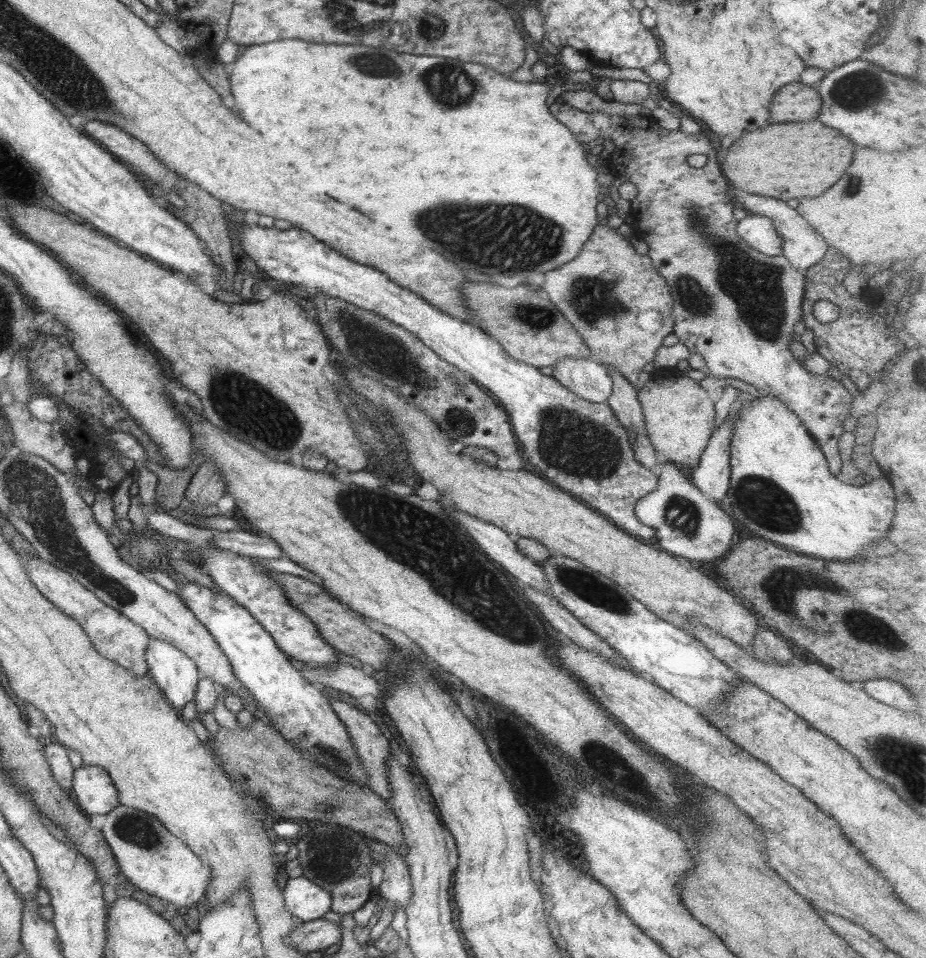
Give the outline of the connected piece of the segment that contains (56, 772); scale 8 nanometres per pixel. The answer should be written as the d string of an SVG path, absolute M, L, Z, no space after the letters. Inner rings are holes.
M56 741L47 742L44 748L44 758L49 764L51 777L57 782L57 786L67 796L71 796L72 778L75 769L69 763L67 748L62 747Z

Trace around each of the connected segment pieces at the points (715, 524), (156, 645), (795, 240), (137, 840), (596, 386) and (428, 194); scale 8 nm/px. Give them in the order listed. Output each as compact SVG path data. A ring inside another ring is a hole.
M665 459L660 461L655 490L637 500L635 516L654 530L657 544L669 555L709 562L722 559L735 543L732 519L683 474L678 474L673 463Z
M149 636L144 648L147 674L175 710L194 698L198 670L190 658L165 641Z
M730 187L731 194L735 194L735 203L738 206L741 206L747 211L747 213L758 214L761 216L769 217L769 220L772 220L772 223L775 225L775 230L777 234L781 237L782 240L782 255L787 259L789 265L795 268L795 271L804 272L809 269L811 266L818 264L818 262L823 258L825 251L828 247L825 244L825 241L821 238L821 235L817 234L814 231L814 228L809 226L798 215L798 212L788 207L785 204L785 201L779 200L767 196L753 196L753 194L743 194L743 192Z
M115 806L105 816L105 824L100 831L110 846L121 874L134 888L164 900L175 908L187 908L205 894L210 868L205 868L206 864L167 832L155 817L130 807Z
M562 358L552 364L550 376L586 402L606 403L612 393L608 370L591 358Z
M277 40L270 43L252 44L244 46L237 54L235 61L229 65L228 71L229 90L235 98L235 106L241 114L242 122L245 122L255 134L261 134L263 142L269 144L269 148L273 148L273 156L277 156L277 160L281 160L281 172L293 172L293 176L297 176L297 180L301 182L293 182L295 188L293 188L293 194L313 194L313 196L329 196L341 204L349 204L353 210L361 212L363 216L371 218L373 222L381 222L385 224L387 228L395 228L399 226L401 230L407 230L407 232L419 232L421 236L425 236L427 240L427 210L429 210L429 248L437 254L441 254L445 260L449 260L451 264L455 264L455 268L461 268L461 270L475 270L479 274L485 274L485 276L505 276L507 280L515 280L515 282L509 282L509 284L518 284L519 280L523 282L526 280L529 274L519 274L519 272L535 272L535 274L549 273L559 266L563 266L565 262L573 260L573 257L580 251L583 243L589 238L589 235L593 232L594 225L598 223L597 215L593 206L597 204L598 184L596 183L596 176L599 173L609 172L605 165L598 165L599 171L591 167L585 159L587 156L587 148L580 142L575 140L575 137L569 129L561 124L554 115L550 112L549 107L545 105L545 97L549 90L553 86L555 80L550 79L546 83L521 83L511 80L509 76L505 76L490 70L483 65L477 65L471 62L459 62L459 60L447 60L447 58L437 58L437 56L411 56L411 54L399 54L399 52L391 52L391 50L385 50L385 48L369 48L369 46L363 46L363 44L307 44L307 42L301 42L301 40Z

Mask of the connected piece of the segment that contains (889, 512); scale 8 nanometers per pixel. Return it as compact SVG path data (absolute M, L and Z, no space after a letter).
M762 394L757 397L757 400L750 397L751 402L734 416L732 420L732 431L730 432L729 441L729 466L730 466L730 481L728 482L728 489L726 496L731 505L731 512L736 520L738 520L745 528L755 532L757 537L764 538L765 540L774 542L784 549L788 549L796 554L805 554L809 557L823 558L823 560L851 560L857 557L871 555L869 547L871 540L877 538L885 538L885 531L889 528L889 522L893 518L893 510L897 507L897 500L894 497L892 486L889 486L886 478L871 479L870 483L854 487L853 485L846 484L840 477L834 477L828 471L828 464L826 458L820 451L818 444L812 439L808 430L802 425L802 422L797 418L793 412L789 412L779 400L767 394Z

